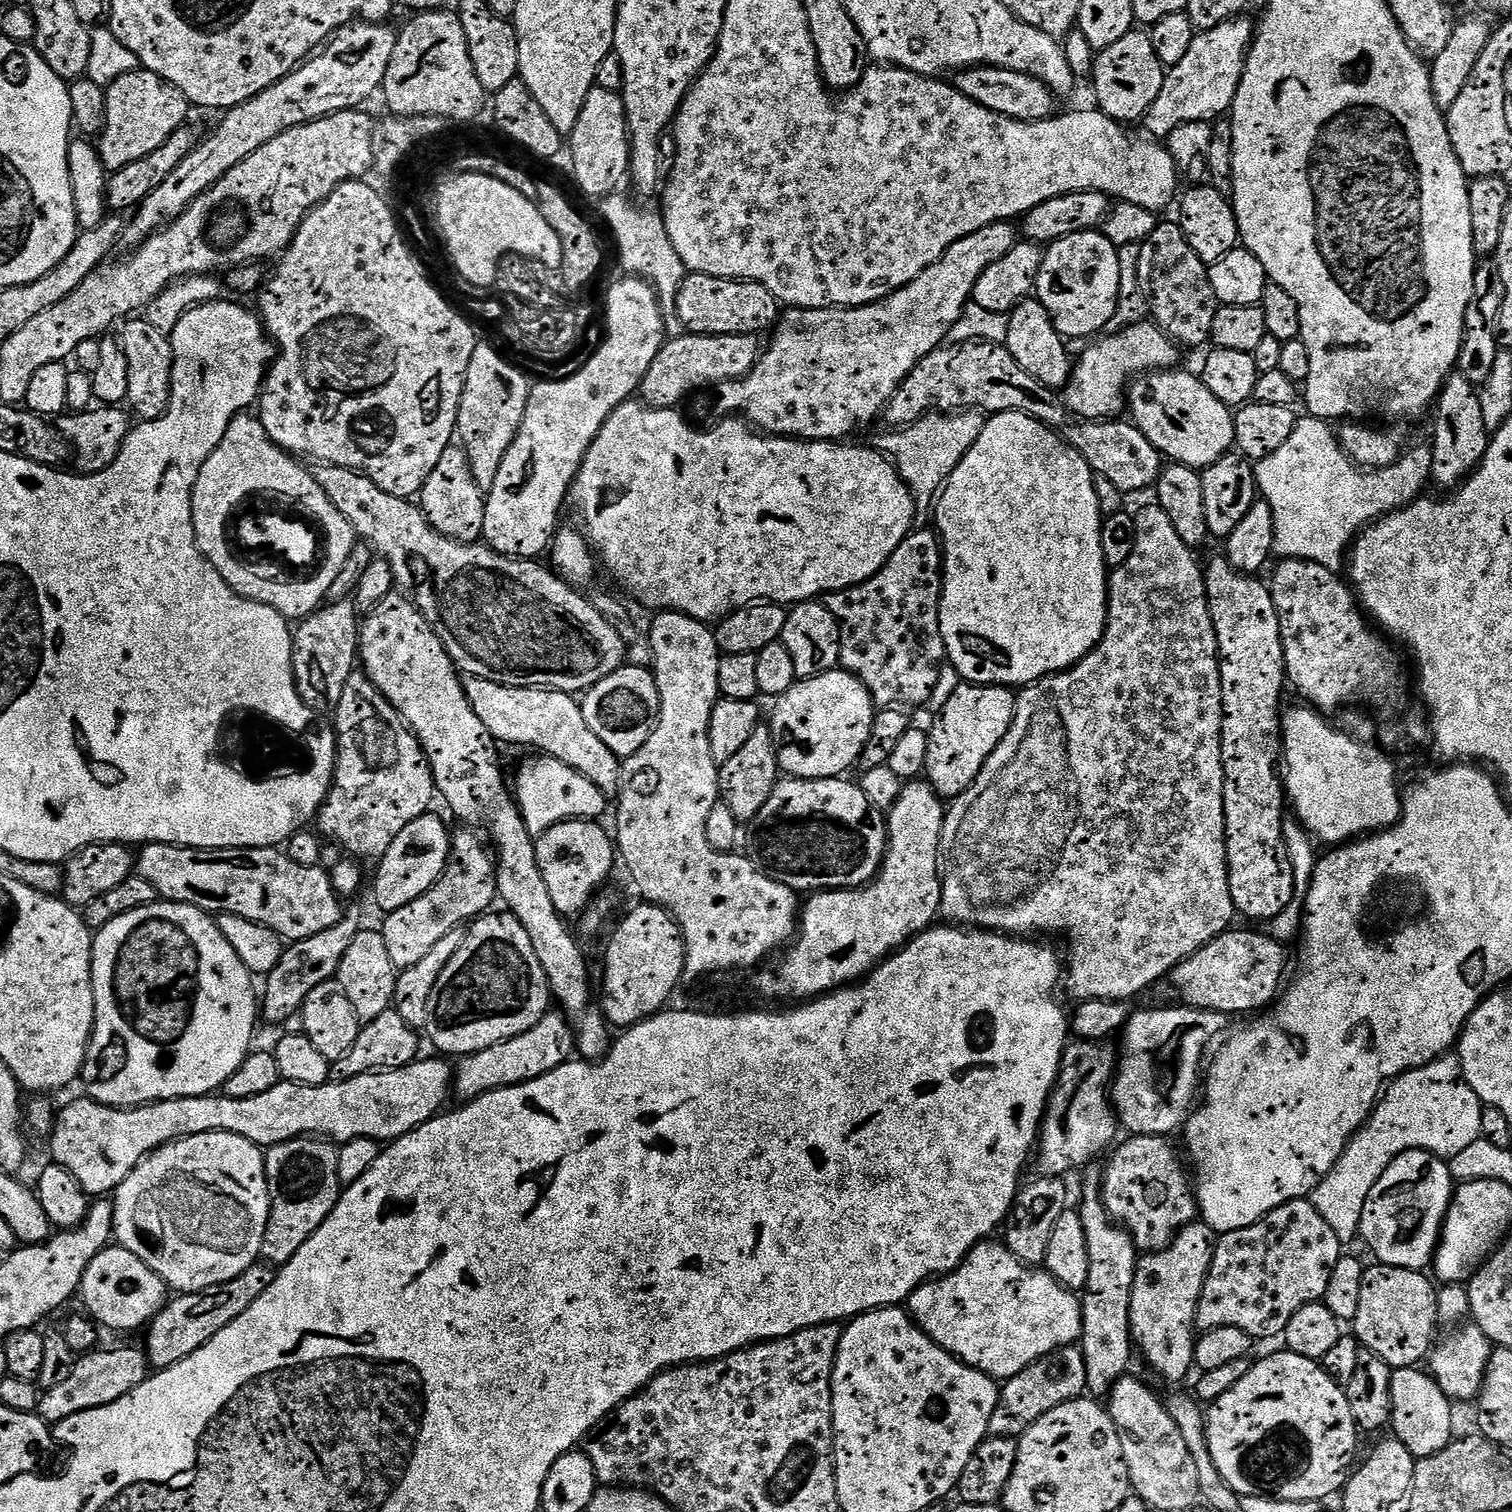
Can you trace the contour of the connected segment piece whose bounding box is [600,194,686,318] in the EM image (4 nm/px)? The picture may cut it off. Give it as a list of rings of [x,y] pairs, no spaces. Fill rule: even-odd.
[[[621,194],[603,197],[600,212],[616,239],[616,248],[620,251],[620,264],[625,273],[647,280],[656,289],[656,297],[660,299],[660,310],[665,317],[672,318],[676,314],[678,286],[682,286],[686,269],[682,258],[678,258],[678,250],[674,250],[674,242],[670,242],[670,234],[666,234],[664,217],[659,211],[647,212],[635,204],[635,199],[627,200]]]

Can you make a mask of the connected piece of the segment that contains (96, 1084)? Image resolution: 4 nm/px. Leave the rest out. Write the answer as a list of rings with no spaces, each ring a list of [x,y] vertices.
[[[157,902],[130,910],[130,914],[122,914],[114,918],[106,926],[102,926],[92,941],[92,989],[94,990],[94,1006],[96,1021],[92,1027],[92,1037],[88,1043],[88,1053],[84,1059],[82,1084],[88,1087],[87,1095],[99,1104],[111,1108],[138,1108],[142,1104],[153,1104],[156,1100],[177,1100],[191,1096],[211,1096],[223,1089],[224,1083],[242,1066],[242,1062],[253,1051],[252,1035],[256,1032],[256,1016],[258,1020],[258,992],[252,989],[253,973],[234,954],[234,946],[226,942],[222,930],[218,930],[215,919],[209,913],[189,904],[173,904]]]

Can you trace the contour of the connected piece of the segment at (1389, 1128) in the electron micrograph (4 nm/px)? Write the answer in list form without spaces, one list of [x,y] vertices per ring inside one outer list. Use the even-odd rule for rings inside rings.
[[[1445,1054],[1426,1066],[1404,1072],[1383,1089],[1364,1127],[1352,1137],[1334,1170],[1312,1191],[1314,1210],[1326,1218],[1341,1245],[1348,1246],[1360,1235],[1362,1206],[1366,1206],[1374,1182],[1382,1178],[1382,1170],[1406,1150],[1421,1148],[1445,1158],[1466,1150],[1470,1142],[1480,1139],[1484,1107],[1466,1082],[1459,1055]]]

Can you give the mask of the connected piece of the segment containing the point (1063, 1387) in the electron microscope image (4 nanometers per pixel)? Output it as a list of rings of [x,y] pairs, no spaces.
[[[1079,1347],[1059,1348],[1044,1359],[1034,1362],[1022,1374],[1003,1381],[998,1406],[994,1406],[994,1414],[990,1414],[988,1436],[1015,1436],[1026,1431],[1042,1414],[1050,1414],[1060,1404],[1085,1395],[1088,1383],[1086,1382],[1086,1362]]]

